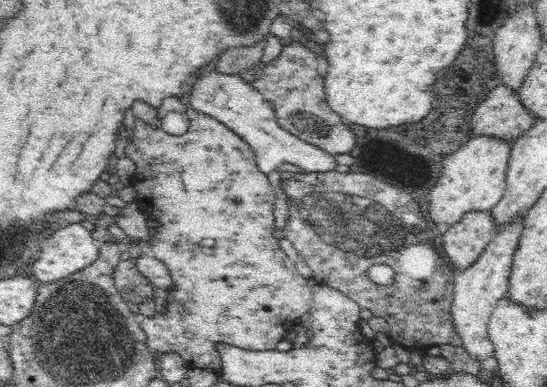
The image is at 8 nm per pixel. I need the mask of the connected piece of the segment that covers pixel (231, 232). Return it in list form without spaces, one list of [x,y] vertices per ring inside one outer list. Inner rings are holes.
[[[191,109],[188,120],[188,128],[182,134],[173,135],[163,128],[135,119],[132,139],[128,143],[127,157],[137,166],[136,174],[131,179],[131,197],[146,217],[159,222],[159,226],[152,229],[149,247],[157,259],[165,262],[173,280],[173,287],[167,291],[169,303],[167,299],[164,302],[164,305],[169,305],[165,315],[156,312],[153,316],[144,316],[138,313],[135,318],[141,320],[141,329],[146,333],[146,345],[151,351],[175,351],[183,356],[189,368],[209,367],[217,371],[220,362],[215,347],[217,343],[246,350],[275,349],[289,325],[292,328],[301,313],[309,311],[313,295],[301,275],[291,277],[287,269],[291,265],[285,255],[269,253],[276,196],[267,176],[256,168],[251,147],[234,131],[200,111]],[[283,267],[285,277],[269,277],[271,273],[283,271]],[[275,313],[289,317],[283,319],[281,315],[281,319],[275,321]]]

